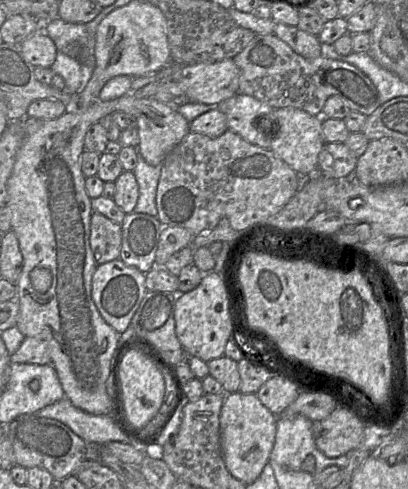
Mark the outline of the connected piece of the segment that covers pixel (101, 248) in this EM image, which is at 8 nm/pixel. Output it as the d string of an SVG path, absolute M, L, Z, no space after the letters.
M93 212L89 241L97 265L119 259L122 242L121 225L98 212Z

